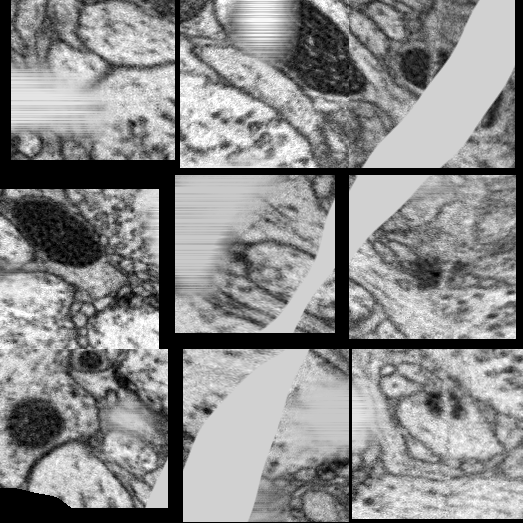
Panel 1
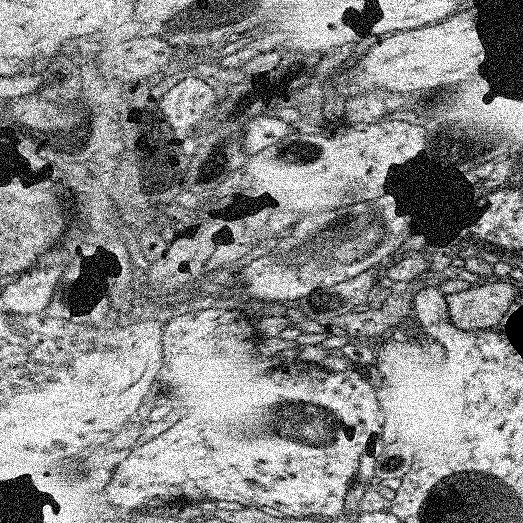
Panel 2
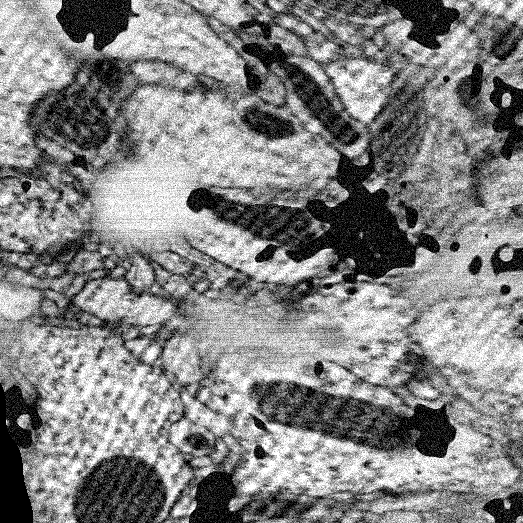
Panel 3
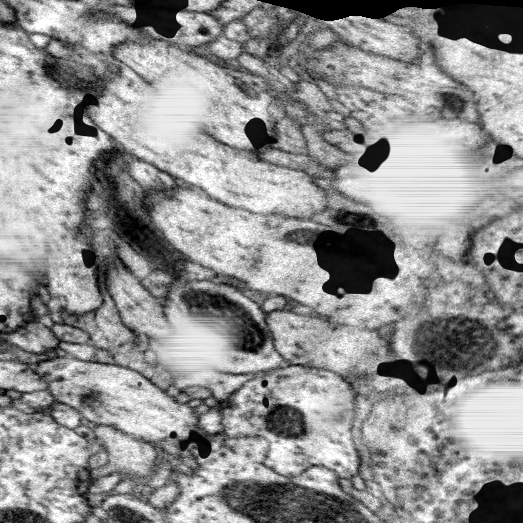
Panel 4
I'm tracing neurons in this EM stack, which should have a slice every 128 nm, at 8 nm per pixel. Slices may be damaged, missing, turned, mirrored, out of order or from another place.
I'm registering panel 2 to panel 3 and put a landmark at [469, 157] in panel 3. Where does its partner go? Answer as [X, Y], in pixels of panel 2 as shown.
[75, 182]

